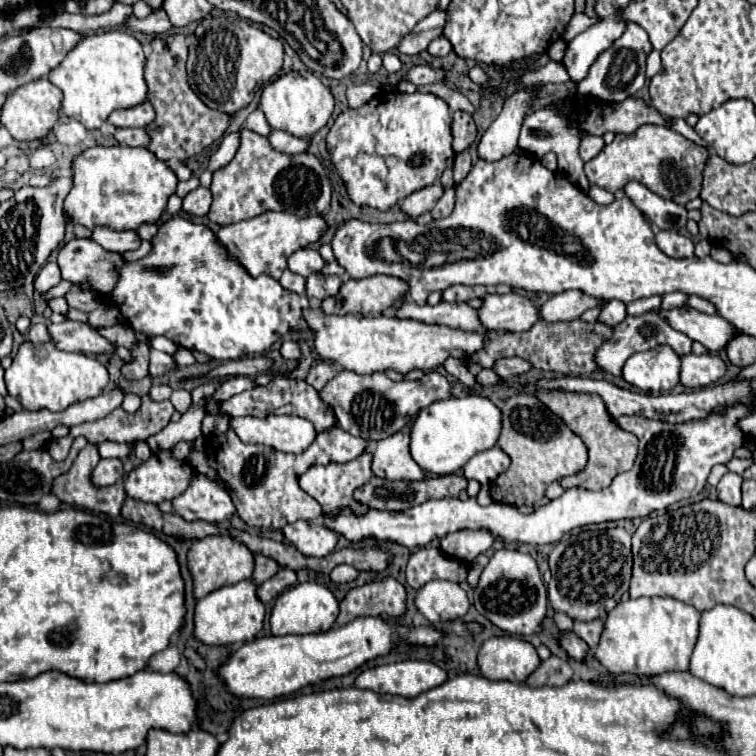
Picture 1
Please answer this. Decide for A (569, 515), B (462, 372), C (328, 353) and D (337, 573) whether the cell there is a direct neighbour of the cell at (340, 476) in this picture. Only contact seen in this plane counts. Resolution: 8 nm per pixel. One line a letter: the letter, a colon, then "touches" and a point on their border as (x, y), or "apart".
A: touches (345, 506)
B: apart
C: apart
D: apart

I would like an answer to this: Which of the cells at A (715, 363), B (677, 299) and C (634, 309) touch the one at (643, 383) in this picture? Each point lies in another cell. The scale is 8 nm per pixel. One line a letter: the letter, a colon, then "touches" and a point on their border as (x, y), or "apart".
A: touches (680, 369)
B: apart
C: apart

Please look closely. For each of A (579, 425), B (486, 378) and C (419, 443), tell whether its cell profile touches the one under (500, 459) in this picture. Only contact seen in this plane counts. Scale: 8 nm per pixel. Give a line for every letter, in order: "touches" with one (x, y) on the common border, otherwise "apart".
A: apart
B: apart
C: touches (475, 454)

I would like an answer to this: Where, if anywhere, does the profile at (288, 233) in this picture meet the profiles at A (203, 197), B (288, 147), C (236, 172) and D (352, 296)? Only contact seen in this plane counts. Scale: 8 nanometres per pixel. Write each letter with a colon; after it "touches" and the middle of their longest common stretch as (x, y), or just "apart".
A: apart
B: apart
C: touches (268, 211)
D: apart

